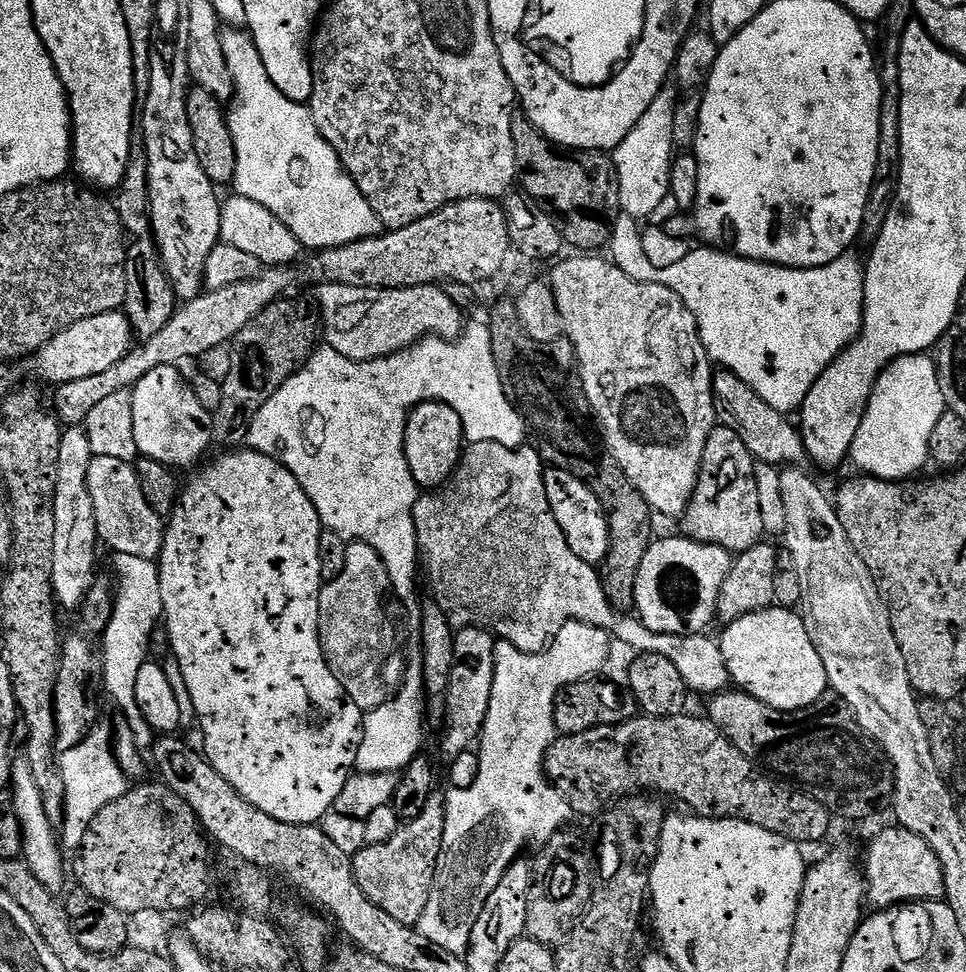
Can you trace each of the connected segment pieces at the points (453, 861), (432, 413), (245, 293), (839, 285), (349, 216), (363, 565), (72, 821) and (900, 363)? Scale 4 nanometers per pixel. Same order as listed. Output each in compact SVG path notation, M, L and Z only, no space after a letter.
M572 620L566 626L562 626L560 633L553 638L552 643L549 644L543 652L519 652L514 646L510 646L503 642L497 643L494 690L490 694L490 710L486 714L484 731L481 732L478 741L480 769L478 770L477 780L468 789L449 787L447 789L448 792L446 792L444 796L446 826L442 834L442 850L438 854L438 866L434 870L434 882L430 886L430 902L426 902L426 910L422 910L422 918L418 925L420 932L426 934L426 938L430 938L430 942L434 942L437 946L442 946L444 949L450 950L450 954L464 956L465 953L467 953L470 934L474 930L474 922L478 922L478 914L482 910L482 906L486 902L490 890L494 890L494 886L498 886L498 882L502 882L502 874L506 874L506 870L510 865L512 865L515 860L521 859L523 852L520 851L522 851L532 839L537 840L537 845L543 846L552 835L561 831L561 829L567 825L564 823L566 823L568 819L573 819L574 813L572 807L568 805L563 794L548 783L548 778L544 775L544 755L548 753L549 746L556 741L558 735L556 730L556 715L554 714L557 694L560 693L561 688L565 688L568 684L595 677L597 673L599 673L596 671L598 671L608 660L608 643L610 643L608 633L602 631L600 628L595 628L589 624L583 624L577 620Z
M426 401L413 408L408 415L408 425L404 435L404 453L410 466L410 474L421 489L435 490L446 483L452 471L460 465L464 454L466 439L462 418L446 404Z
M292 266L265 267L250 281L237 282L212 291L204 290L193 300L183 301L170 318L170 322L166 322L166 326L162 326L162 330L158 330L154 338L133 347L132 351L127 352L122 358L122 362L114 362L114 366L101 370L99 374L90 374L90 378L78 378L78 382L66 382L55 389L54 412L61 425L83 425L94 406L118 391L135 388L143 376L150 374L150 370L158 366L180 366L183 365L183 360L188 360L191 356L204 356L223 344L225 347L236 337L238 330L242 330L246 322L250 322L250 318L254 318L266 306L270 306L287 293L284 291L296 280L296 270Z
M623 214L617 216L616 225L612 228L611 263L616 264L618 270L622 270L622 274L626 274L638 282L661 284L674 290L674 294L678 294L678 298L682 298L682 302L686 302L690 314L694 314L702 338L702 346L708 351L708 358L713 365L742 378L742 382L746 382L746 386L750 386L750 390L754 390L754 394L758 394L758 398L762 398L762 402L766 402L766 406L774 406L774 410L785 414L795 413L804 403L806 394L810 394L810 386L814 386L814 382L818 382L818 378L826 370L826 366L830 366L830 362L834 362L834 358L838 358L840 351L847 348L860 334L860 327L864 324L864 270L866 264L863 259L859 260L855 256L855 251L849 250L844 255L834 258L834 262L821 268L783 268L781 264L763 264L761 260L747 260L741 256L733 256L727 250L711 246L696 246L700 248L693 247L689 250L686 258L682 258L682 262L677 262L674 266L659 268L650 262L650 258L646 258L646 250L642 250L641 231L641 225L634 217Z
M232 28L228 32L227 29L221 31L220 37L222 54L226 58L234 89L233 108L230 108L227 117L236 155L235 191L250 198L250 202L258 202L258 206L266 206L270 214L277 216L296 235L305 249L312 248L308 250L337 248L381 235L382 225L378 214L374 214L370 202L362 190L358 190L338 154L328 145L326 138L322 138L312 117L311 107L286 98L286 94L282 94L282 90L270 82L270 74L266 74L266 66L262 66L262 54L258 54L258 46L247 31L239 32Z
M349 543L346 550L346 566L342 566L342 574L338 578L327 581L320 589L320 645L322 654L342 690L359 706L361 712L367 714L373 712L378 706L382 706L390 699L390 688L384 685L384 667L396 648L396 632L388 621L388 616L383 612L384 595L389 595L390 585L386 566L382 558L370 546L365 544Z
M104 722L97 723L92 733L78 746L60 752L58 756L62 782L64 783L64 819L62 821L62 844L65 849L79 850L94 814L110 802L114 802L128 791L130 784L124 772L118 766L114 751L114 732Z
M928 354L903 356L888 365L881 372L878 382L872 391L868 408L864 411L862 426L858 426L858 438L854 438L854 446L850 457L861 473L876 476L879 480L907 481L915 472L929 463L930 433L938 426L938 418L946 411L942 386L938 382L938 370L935 359Z

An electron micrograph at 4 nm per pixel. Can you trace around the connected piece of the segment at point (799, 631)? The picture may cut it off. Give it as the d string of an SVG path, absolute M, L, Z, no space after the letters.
M779 606L746 614L727 625L724 636L719 637L731 683L739 691L749 692L766 702L766 706L787 712L817 704L829 691L826 666L822 666L822 658L818 658L805 617L796 614Z

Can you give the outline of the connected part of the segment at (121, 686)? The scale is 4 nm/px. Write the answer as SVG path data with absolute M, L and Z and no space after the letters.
M115 553L111 557L114 575L114 595L112 598L112 617L102 637L102 659L104 661L103 691L116 699L121 708L123 719L128 721L137 737L149 735L148 724L142 718L142 710L138 710L138 702L134 698L134 685L138 683L138 670L149 663L148 647L152 644L152 631L161 627L164 619L162 606L162 582L160 581L160 565L156 560L138 558L138 554Z

